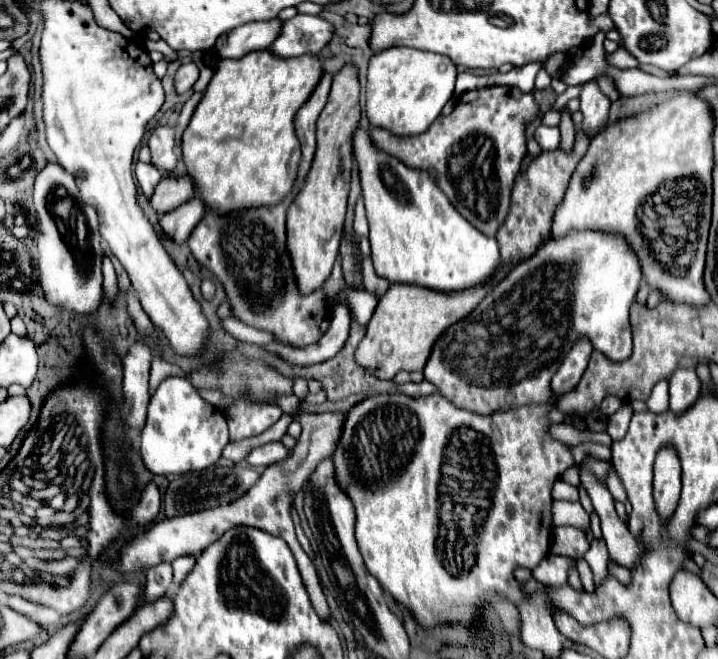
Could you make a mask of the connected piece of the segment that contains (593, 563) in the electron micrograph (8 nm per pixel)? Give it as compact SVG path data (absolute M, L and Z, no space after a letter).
M595 538L591 542L591 548L587 550L587 554L583 558L589 562L589 566L591 566L593 574L595 574L595 586L597 586L605 578L603 574L607 574L609 552L607 552L607 546L605 546L605 538Z

